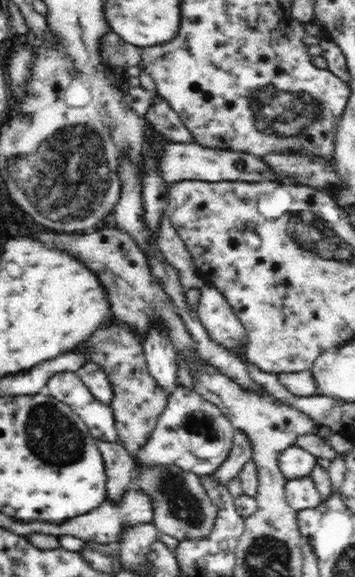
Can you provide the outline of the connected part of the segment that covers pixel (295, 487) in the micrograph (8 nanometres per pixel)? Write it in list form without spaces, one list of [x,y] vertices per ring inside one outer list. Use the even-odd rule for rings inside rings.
[[[309,475],[287,478],[285,498],[296,511],[318,507],[323,500],[320,490],[316,487],[316,482]]]

